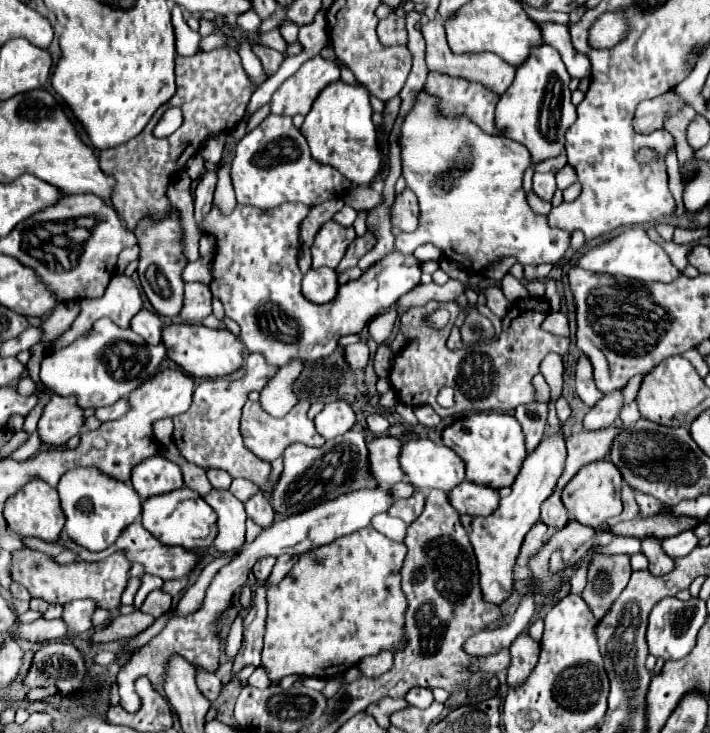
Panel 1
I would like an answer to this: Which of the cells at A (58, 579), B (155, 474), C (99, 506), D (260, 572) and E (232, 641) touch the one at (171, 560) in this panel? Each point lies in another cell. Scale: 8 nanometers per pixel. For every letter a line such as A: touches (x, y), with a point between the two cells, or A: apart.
A: touches (107, 557)
B: apart
C: touches (106, 547)
D: apart
E: apart

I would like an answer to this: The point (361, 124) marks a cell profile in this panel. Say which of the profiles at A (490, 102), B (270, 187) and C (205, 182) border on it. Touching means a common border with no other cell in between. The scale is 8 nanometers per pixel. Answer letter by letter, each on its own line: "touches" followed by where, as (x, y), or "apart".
A: apart
B: touches (321, 162)
C: apart

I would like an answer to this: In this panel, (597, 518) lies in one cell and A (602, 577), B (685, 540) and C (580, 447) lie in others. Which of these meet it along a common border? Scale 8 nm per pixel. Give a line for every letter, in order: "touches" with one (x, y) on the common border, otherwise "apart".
A: apart
B: apart
C: touches (578, 471)

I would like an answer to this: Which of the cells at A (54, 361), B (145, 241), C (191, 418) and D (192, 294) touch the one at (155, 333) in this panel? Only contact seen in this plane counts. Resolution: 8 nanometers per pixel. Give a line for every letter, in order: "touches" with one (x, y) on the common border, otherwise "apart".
A: touches (143, 337)
B: touches (159, 314)
C: apart
D: apart

